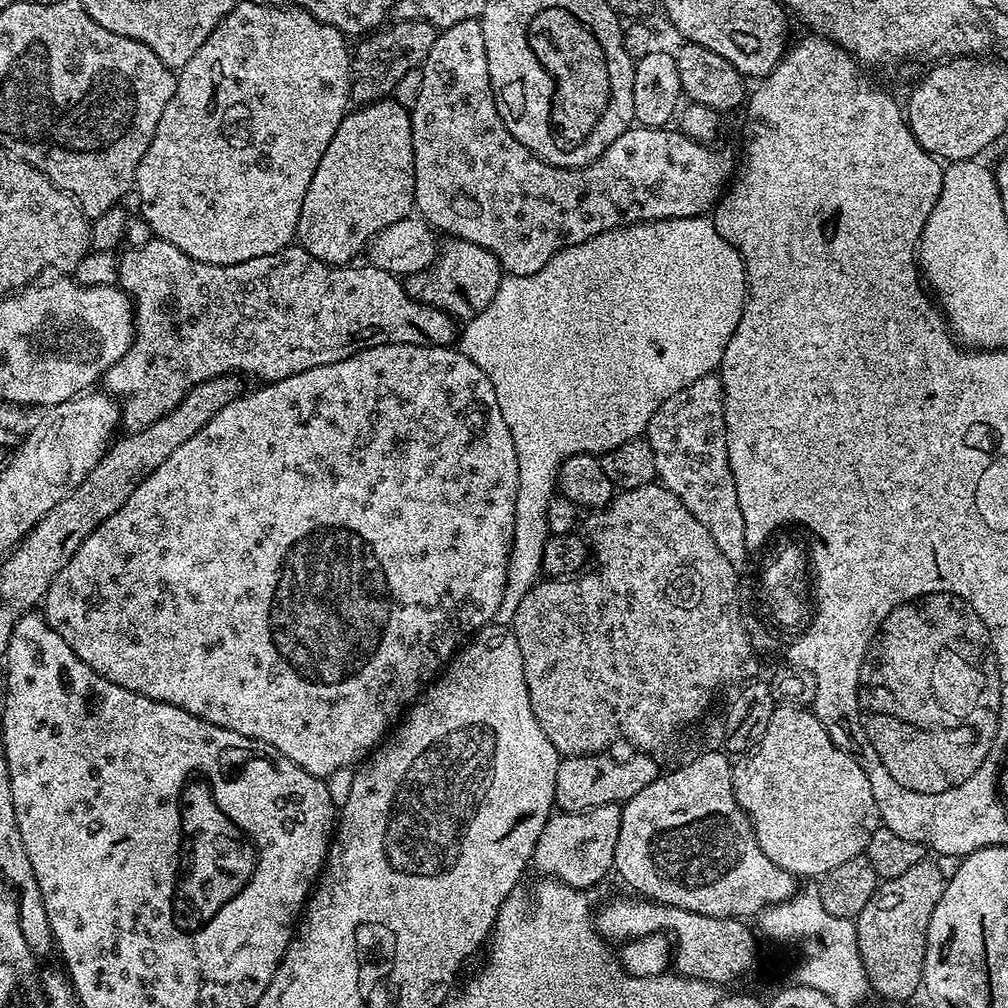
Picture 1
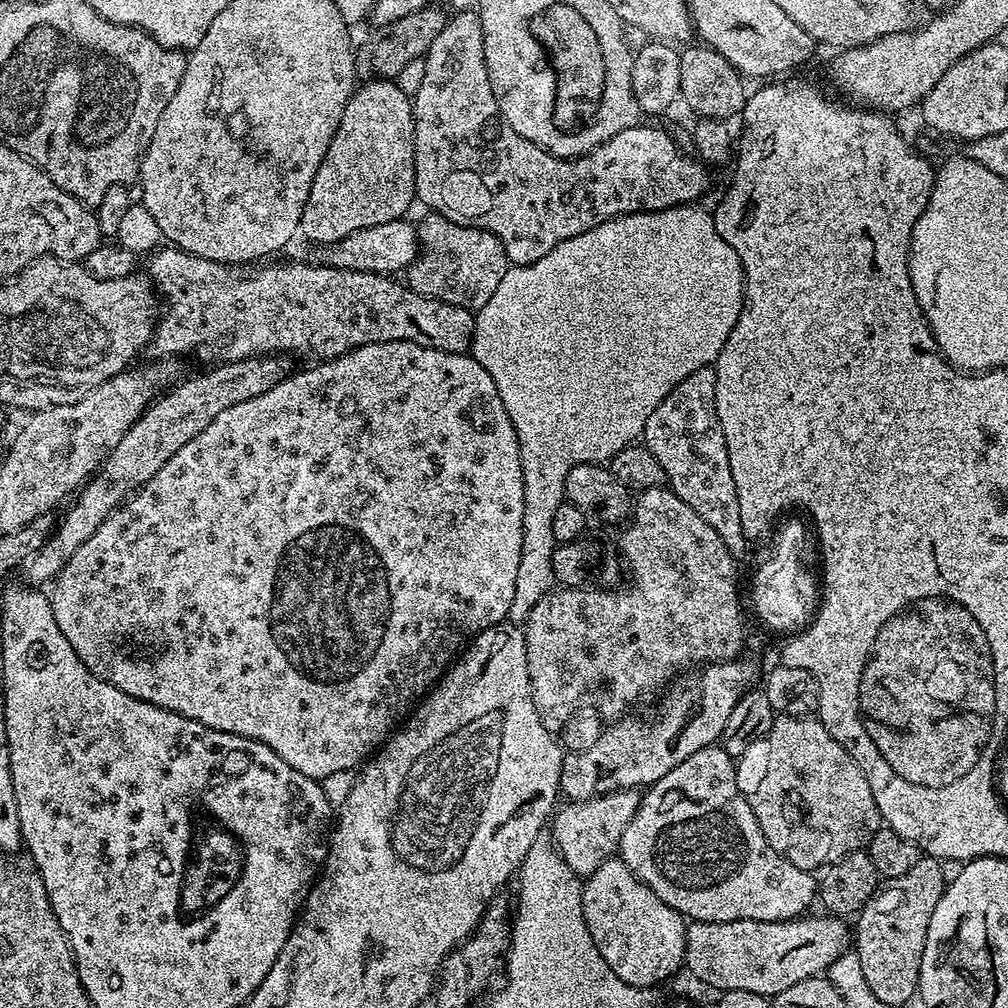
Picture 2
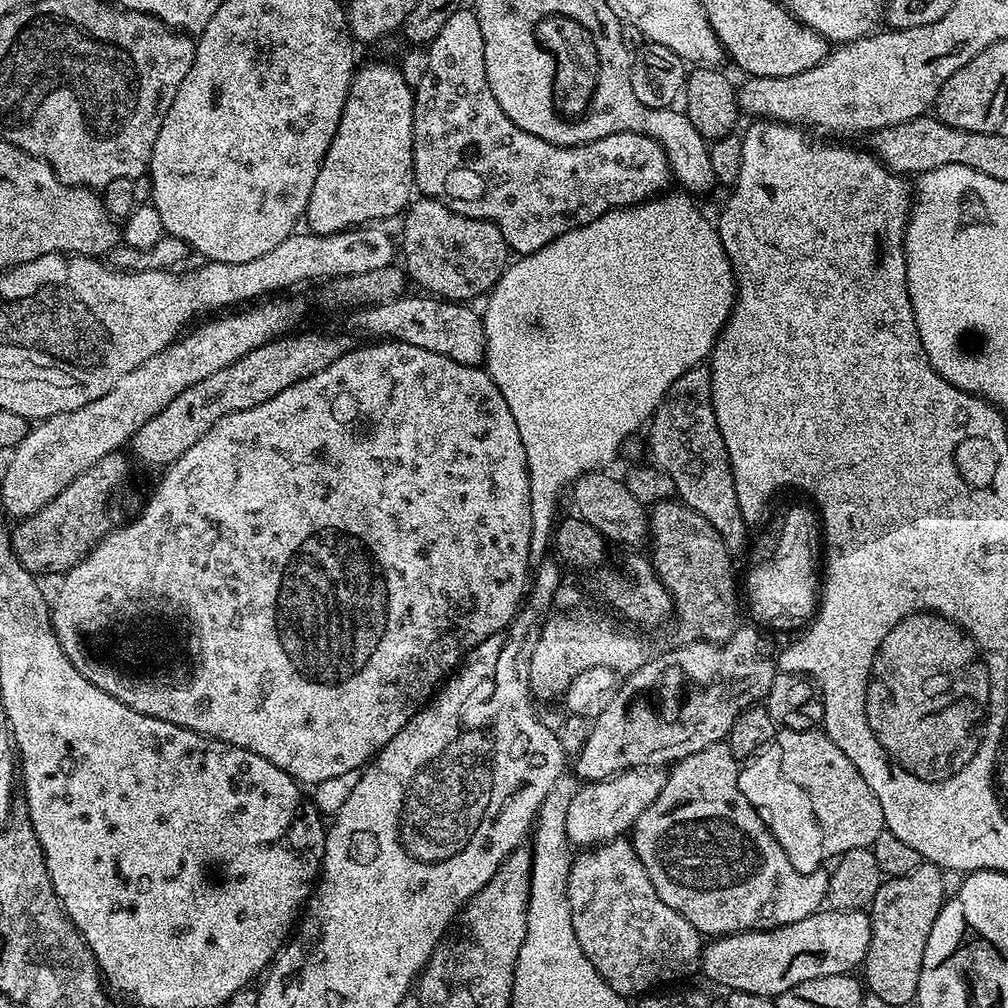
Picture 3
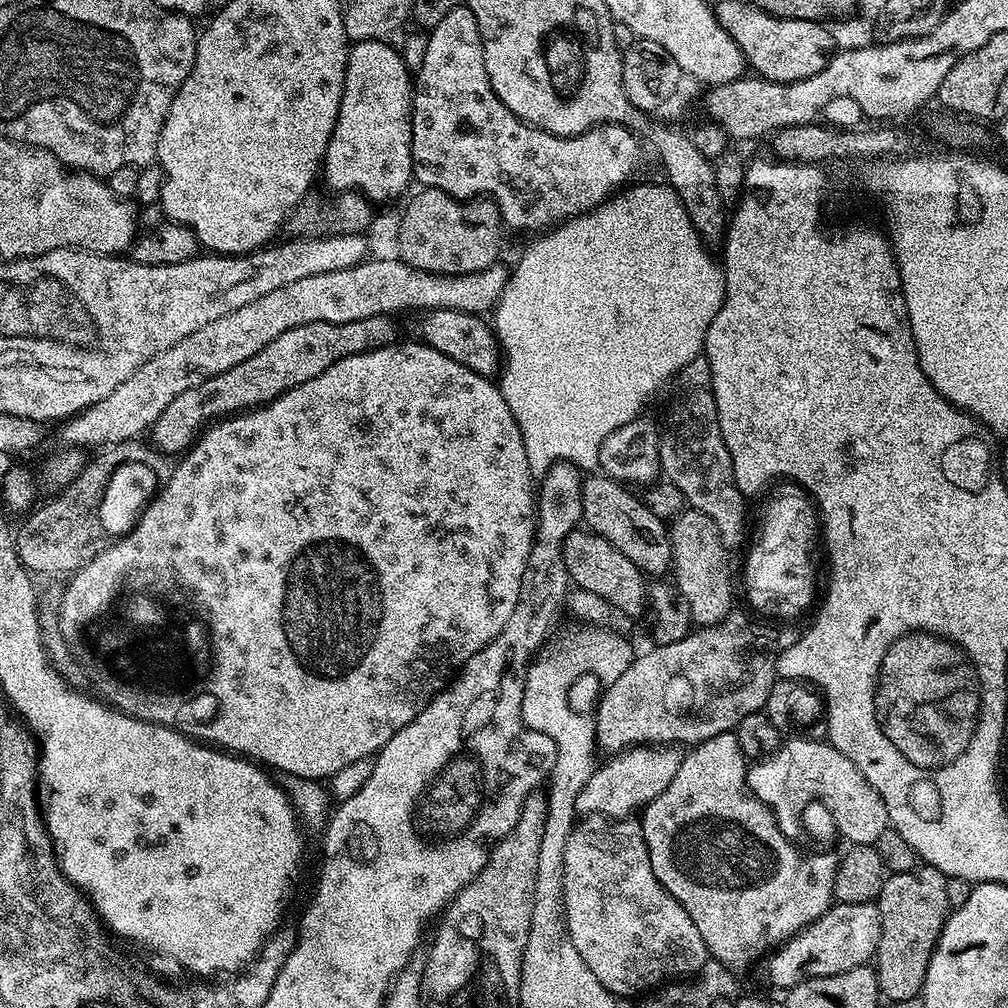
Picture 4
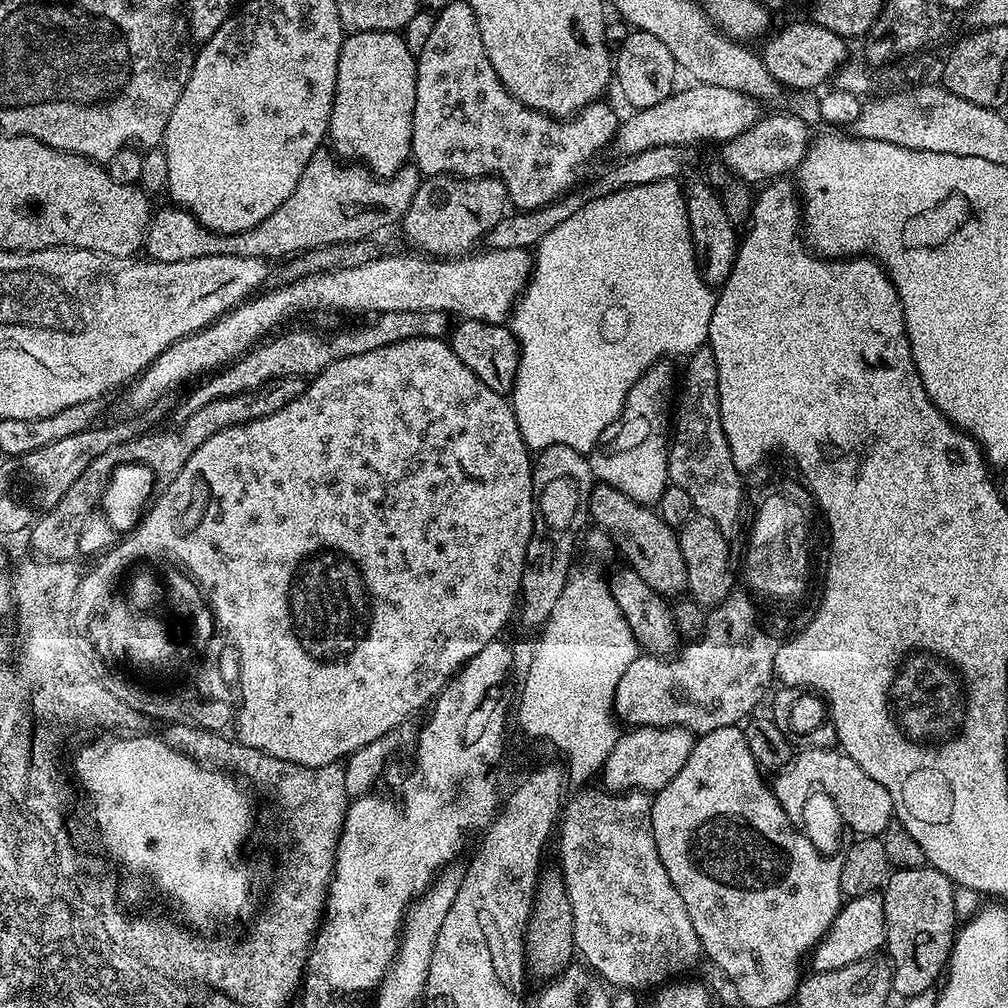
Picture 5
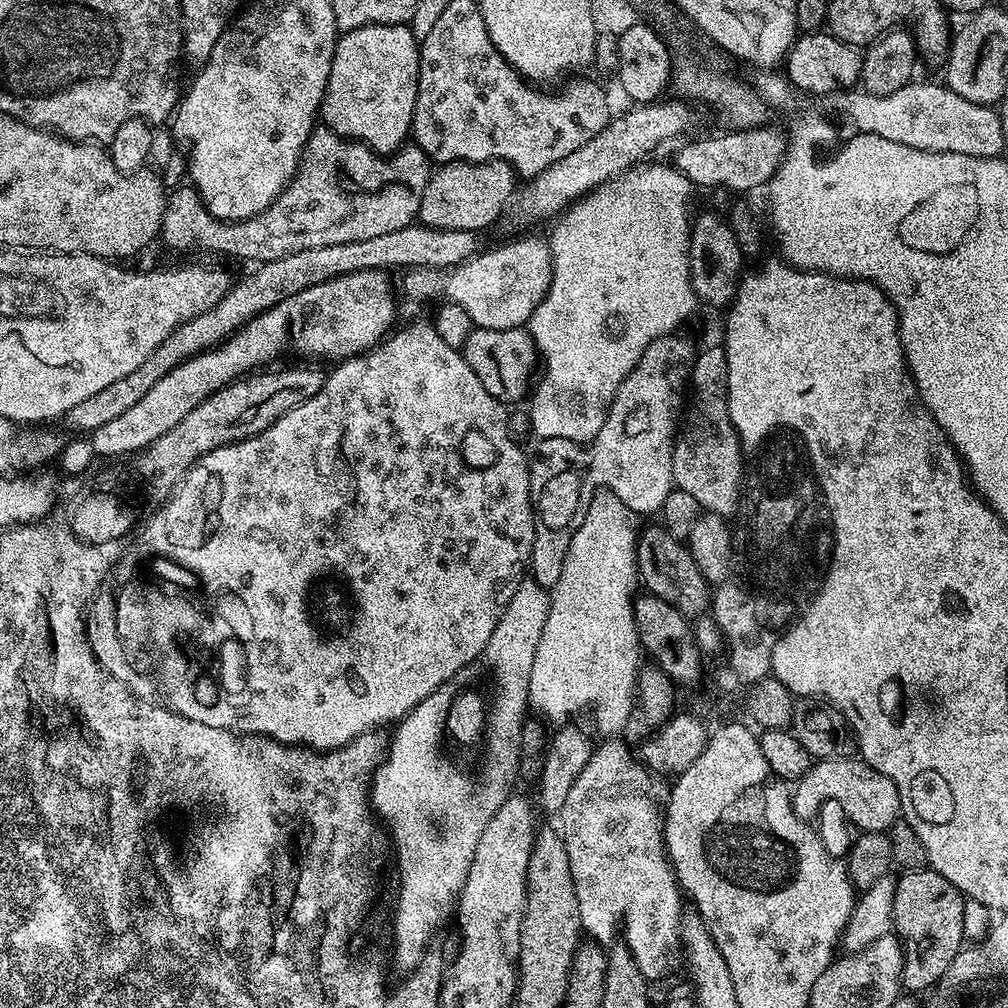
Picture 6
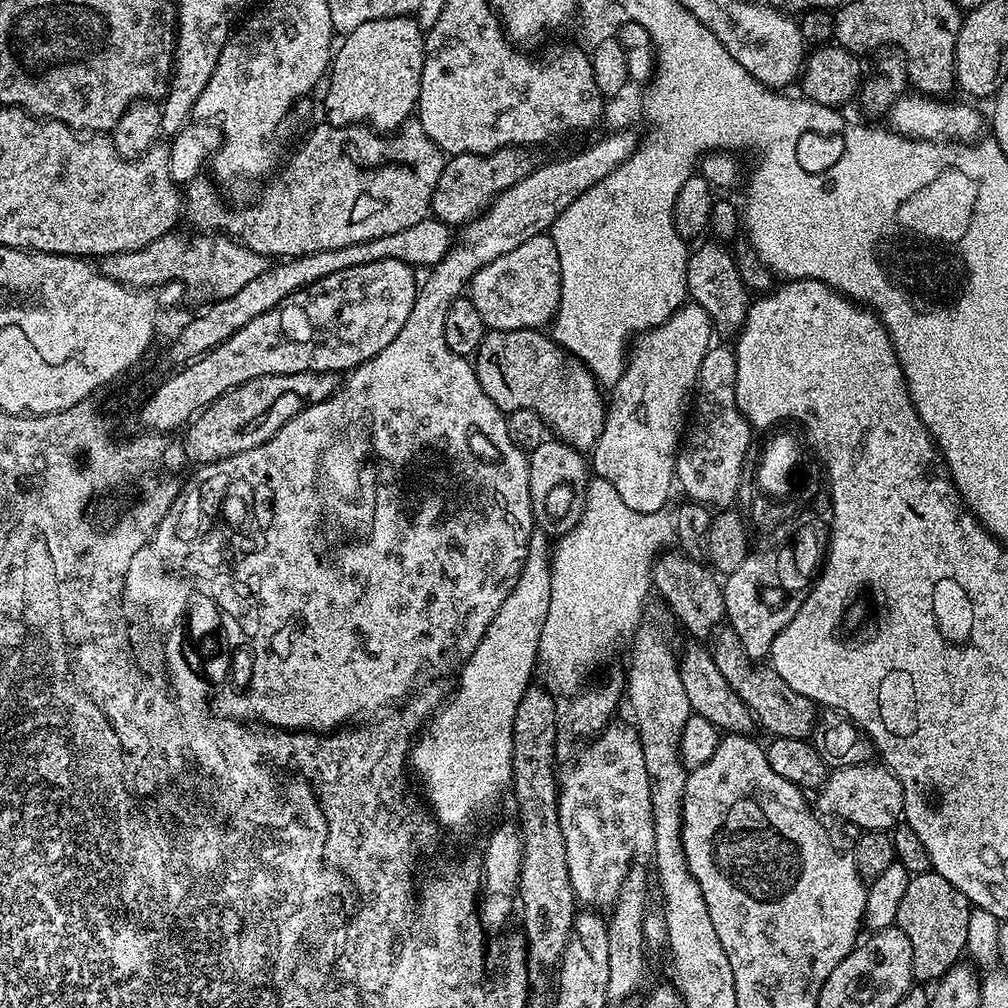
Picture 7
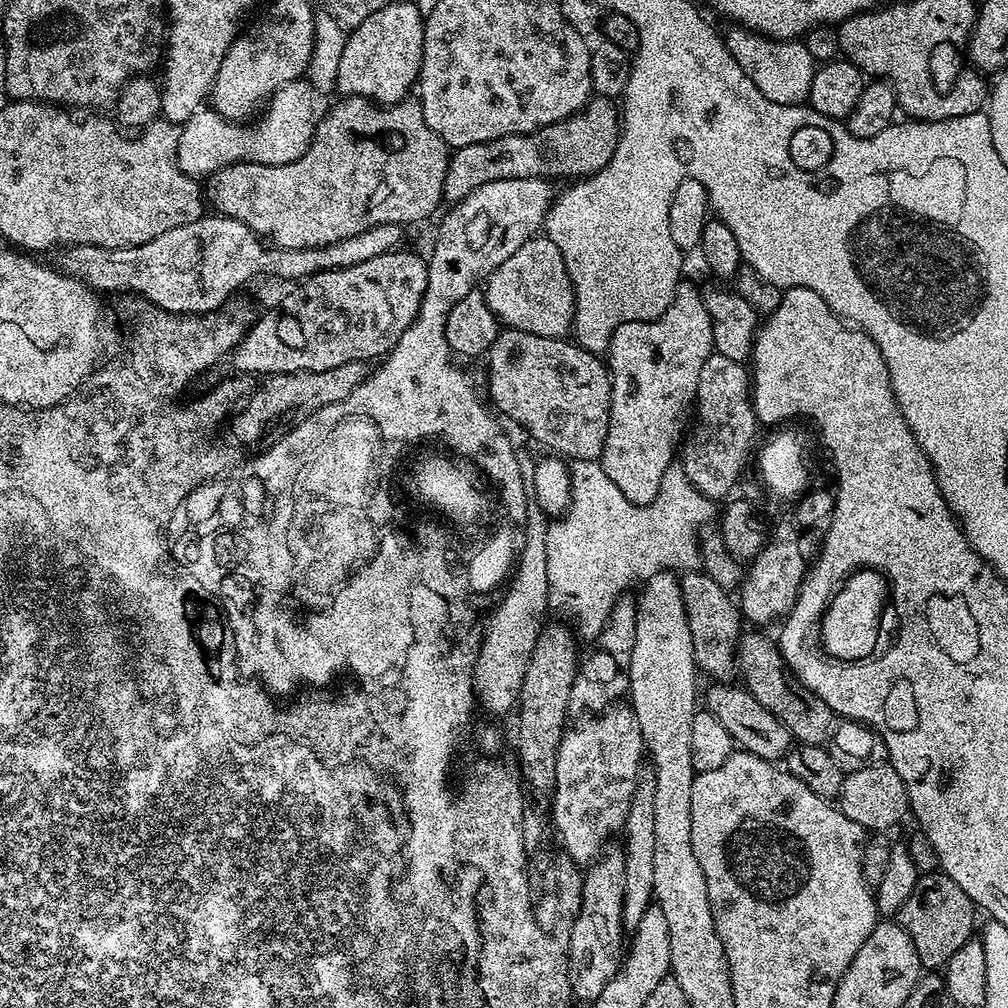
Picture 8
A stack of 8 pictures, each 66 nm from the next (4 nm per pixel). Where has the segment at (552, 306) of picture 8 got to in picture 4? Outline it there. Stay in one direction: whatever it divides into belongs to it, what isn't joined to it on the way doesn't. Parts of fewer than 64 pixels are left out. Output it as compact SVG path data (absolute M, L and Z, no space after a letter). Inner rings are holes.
M369 258L363 264L350 266L350 270L310 274L310 278L290 282L290 286L278 286L278 290L265 294L263 298L257 298L222 318L214 318L214 322L194 330L194 334L186 334L182 342L174 342L170 350L154 354L150 362L142 362L142 366L138 366L138 370L134 370L134 374L130 374L130 378L126 378L118 390L102 398L102 402L94 402L94 406L85 412L77 412L63 421L59 425L60 436L65 445L88 450L143 437L158 414L162 414L162 410L166 410L166 406L170 406L178 394L206 382L206 378L214 378L214 374L231 370L238 366L238 362L246 362L246 358L258 354L262 346L278 338L278 334L294 330L294 326L310 322L341 324L354 322L358 318L392 316L396 312L408 312L411 308L449 308L477 314L491 313L500 301L510 275L509 269L504 269L502 264L497 262L486 270L465 276L443 276L418 270L399 258Z

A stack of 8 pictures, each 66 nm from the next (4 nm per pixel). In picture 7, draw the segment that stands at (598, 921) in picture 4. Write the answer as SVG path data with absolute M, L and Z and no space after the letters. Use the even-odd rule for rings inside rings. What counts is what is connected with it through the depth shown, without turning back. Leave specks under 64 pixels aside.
M609 723L608 727L599 736L587 741L579 749L578 755L571 761L570 767L572 769L565 774L564 778L562 776L558 784L558 818L562 826L562 842L566 842L566 866L570 870L570 882L577 901L584 906L600 906L596 904L611 905L622 886L622 878L629 868L632 867L637 857L639 857L636 855L639 852L644 852L644 854L651 853L654 846L654 818L652 817L652 803L650 802L650 778L646 774L646 758L642 754L640 736L637 734L635 727L628 725L627 728L624 724L616 723Z

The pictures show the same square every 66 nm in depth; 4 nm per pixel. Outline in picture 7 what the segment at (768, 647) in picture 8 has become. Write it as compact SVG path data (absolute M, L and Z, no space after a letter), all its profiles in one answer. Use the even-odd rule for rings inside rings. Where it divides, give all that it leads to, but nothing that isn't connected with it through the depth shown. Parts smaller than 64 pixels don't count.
M721 622L713 629L706 647L709 654L714 658L714 666L722 670L726 682L746 702L746 706L752 711L755 723L772 731L773 737L794 738L795 740L808 740L811 737L812 727L816 724L817 705L810 698L790 690L782 678L767 663L756 662L750 666L750 661L740 651L740 639L738 634L727 622Z

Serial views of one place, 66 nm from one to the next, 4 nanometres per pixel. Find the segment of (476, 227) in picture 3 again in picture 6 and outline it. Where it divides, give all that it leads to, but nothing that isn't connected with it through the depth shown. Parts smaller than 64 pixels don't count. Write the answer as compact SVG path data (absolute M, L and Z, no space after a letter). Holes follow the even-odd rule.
M459 160L458 162L439 165L428 178L428 185L421 196L419 223L430 228L440 228L442 231L483 233L483 228L490 227L503 214L504 207L507 204L509 207L513 203L514 193L517 191L516 183L518 183L517 174L506 160L487 160L481 164Z

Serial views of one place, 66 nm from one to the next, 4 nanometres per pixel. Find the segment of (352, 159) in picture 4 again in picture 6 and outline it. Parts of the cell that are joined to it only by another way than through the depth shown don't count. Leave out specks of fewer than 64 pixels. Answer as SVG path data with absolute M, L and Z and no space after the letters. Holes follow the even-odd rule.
M371 24L345 32L336 41L334 62L330 62L330 78L326 82L326 94L320 103L319 119L323 127L347 140L357 140L359 144L381 154L397 152L412 131L419 77L420 41L408 24Z

